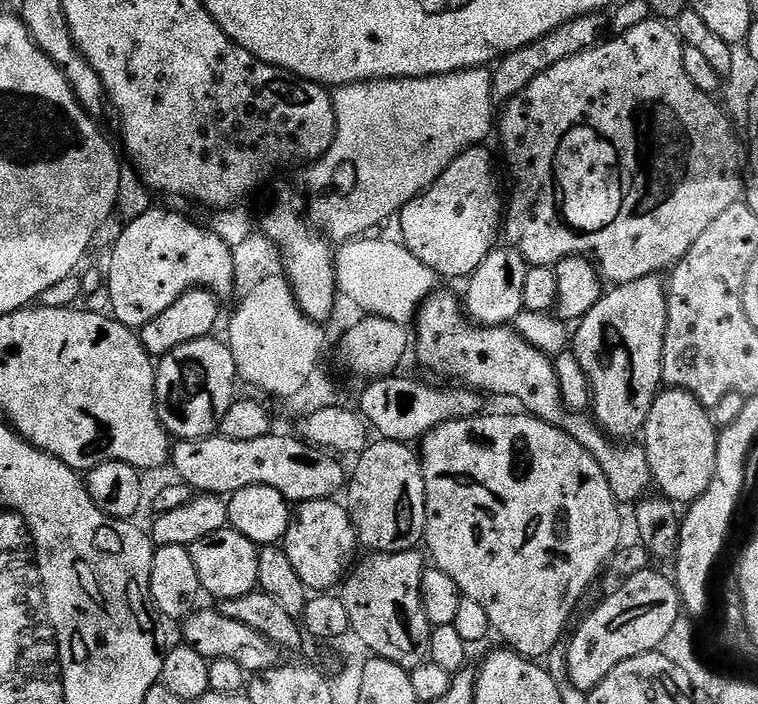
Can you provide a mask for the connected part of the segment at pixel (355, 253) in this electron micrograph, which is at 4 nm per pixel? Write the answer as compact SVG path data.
M352 240L335 249L336 287L361 313L411 325L424 300L437 291L438 277L403 243L392 240Z

